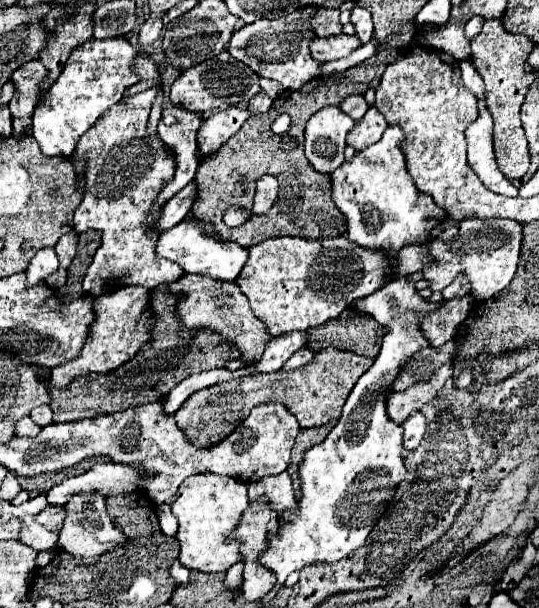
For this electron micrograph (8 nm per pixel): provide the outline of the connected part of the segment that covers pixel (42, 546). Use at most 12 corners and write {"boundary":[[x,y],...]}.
{"boundary":[[35,521],[21,531],[21,543],[35,551],[57,547],[57,531]]}

